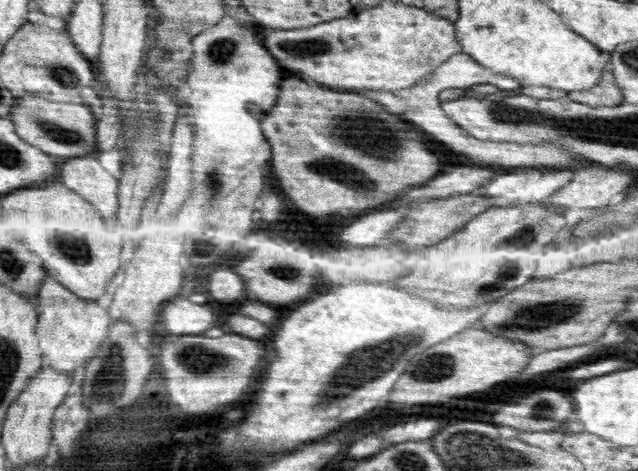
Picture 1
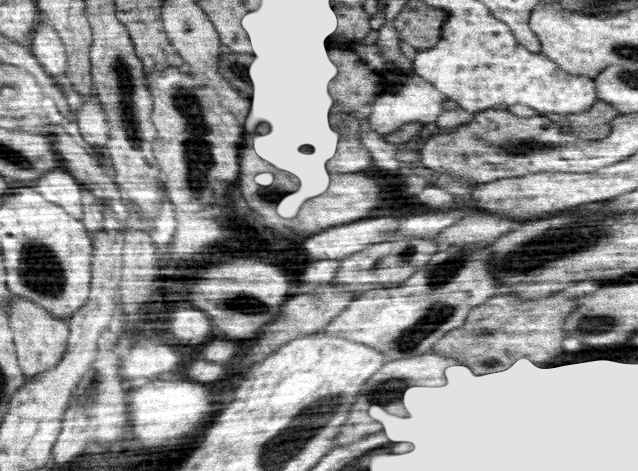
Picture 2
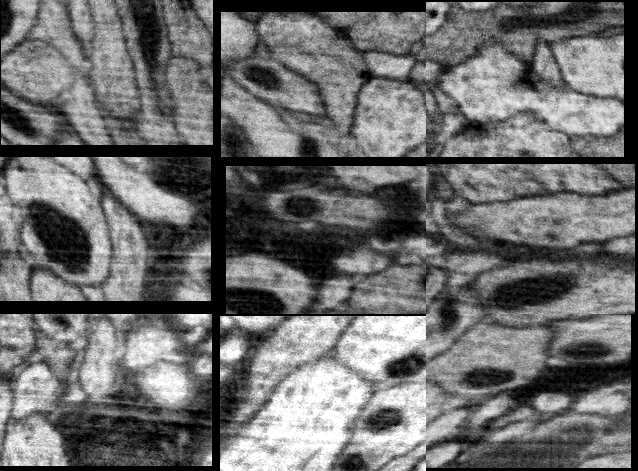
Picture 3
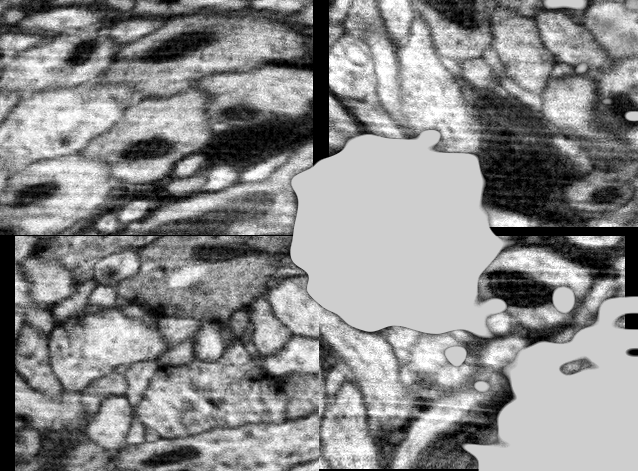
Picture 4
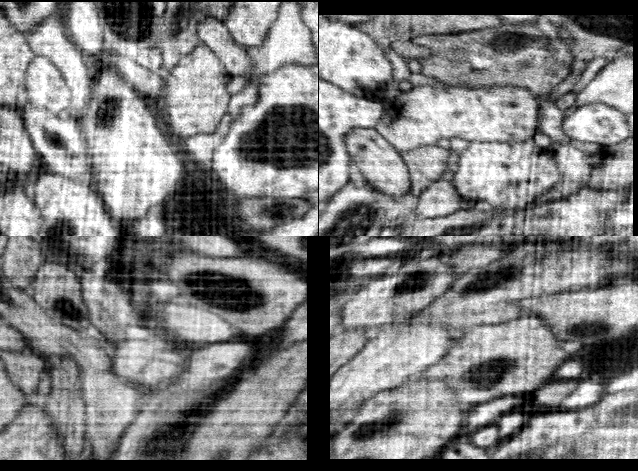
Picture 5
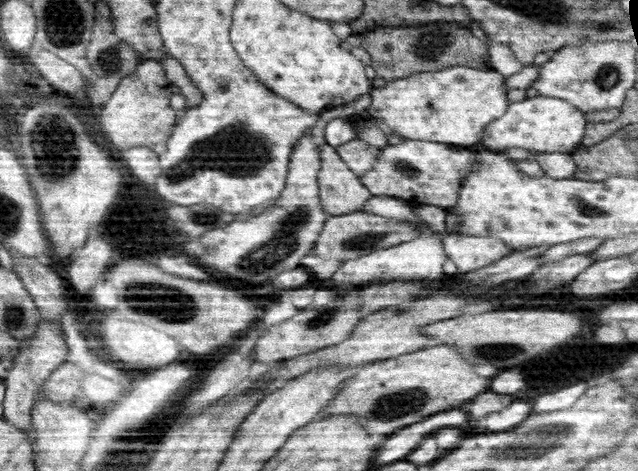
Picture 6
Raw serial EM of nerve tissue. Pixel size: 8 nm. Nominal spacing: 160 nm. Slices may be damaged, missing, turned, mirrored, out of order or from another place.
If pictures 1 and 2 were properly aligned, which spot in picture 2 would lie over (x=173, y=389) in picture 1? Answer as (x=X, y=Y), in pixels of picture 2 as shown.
(x=151, y=432)

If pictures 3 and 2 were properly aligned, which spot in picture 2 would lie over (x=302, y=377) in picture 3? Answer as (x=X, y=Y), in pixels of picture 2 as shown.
(x=272, y=375)

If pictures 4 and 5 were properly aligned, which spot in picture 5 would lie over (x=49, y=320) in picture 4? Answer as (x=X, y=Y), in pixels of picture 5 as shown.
(x=359, y=92)

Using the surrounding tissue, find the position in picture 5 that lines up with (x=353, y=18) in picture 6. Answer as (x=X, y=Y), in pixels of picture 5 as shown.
(x=391, y=21)

